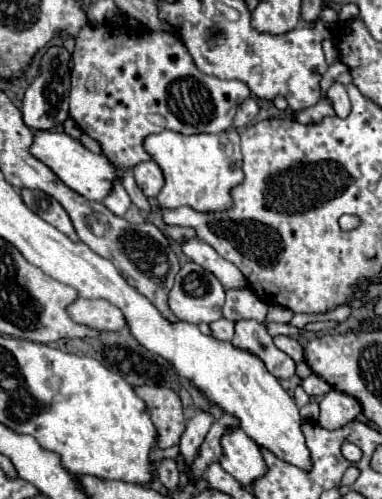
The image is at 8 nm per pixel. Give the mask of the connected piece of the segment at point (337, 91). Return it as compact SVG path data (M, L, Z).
M334 83L328 89L328 97L332 99L332 105L334 105L334 111L336 111L338 117L348 117L350 115L350 99L348 99L348 93L346 93L344 85Z

